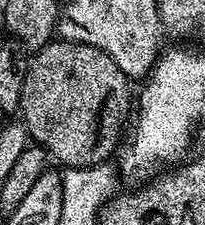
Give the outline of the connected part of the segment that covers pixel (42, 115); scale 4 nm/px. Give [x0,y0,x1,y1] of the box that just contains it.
[19,38,132,169]

